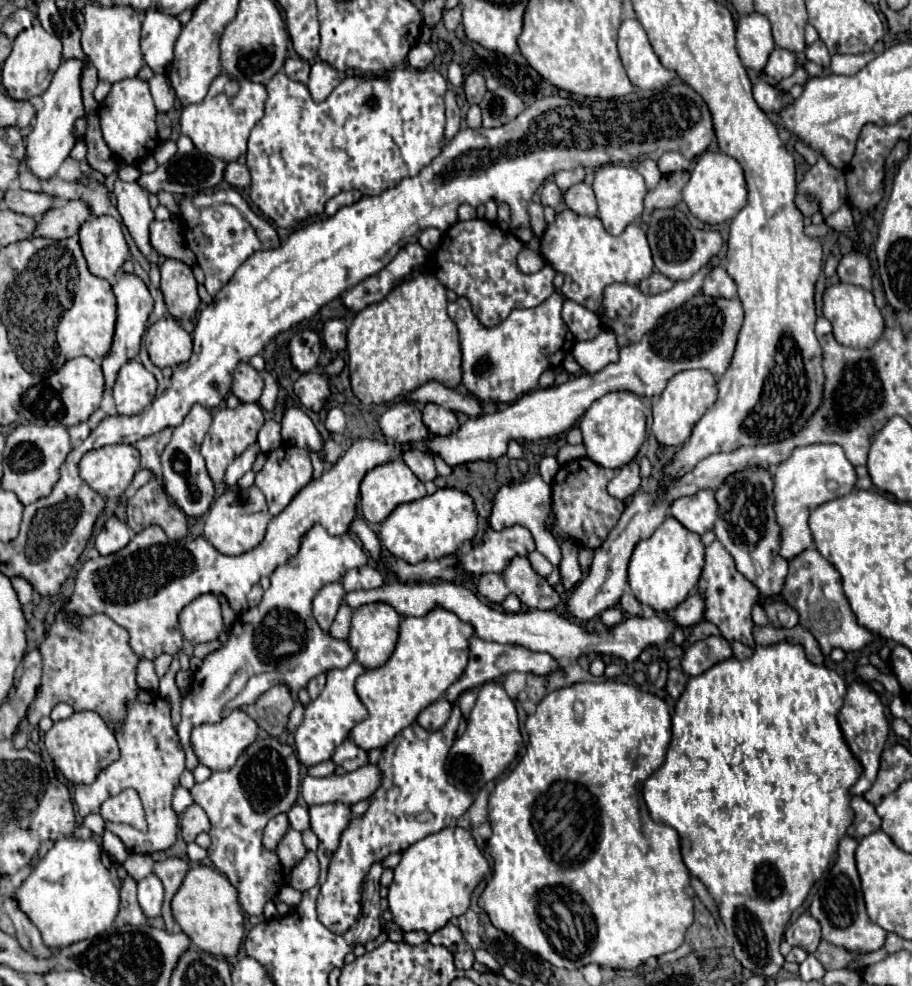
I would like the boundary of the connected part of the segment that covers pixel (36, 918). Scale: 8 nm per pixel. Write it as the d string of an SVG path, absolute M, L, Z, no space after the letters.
M90 837L86 841L78 839L58 839L56 845L46 853L46 857L38 863L36 871L16 889L14 897L20 903L20 909L30 917L30 921L40 929L44 945L50 949L68 947L82 939L92 939L104 931L108 931L116 919L118 905L120 905L120 877L116 873L116 865L112 863L110 855L100 849L100 845Z

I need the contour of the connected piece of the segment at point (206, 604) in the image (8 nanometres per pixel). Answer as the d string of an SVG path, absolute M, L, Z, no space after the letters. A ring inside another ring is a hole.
M204 593L188 603L180 611L180 629L182 635L194 645L214 641L222 631L222 611L218 597L214 593Z

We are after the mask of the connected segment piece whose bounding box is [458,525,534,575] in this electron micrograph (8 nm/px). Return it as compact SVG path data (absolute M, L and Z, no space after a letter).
M512 525L502 531L488 529L480 547L472 549L464 557L458 557L458 567L470 575L502 573L514 557L528 555L532 551L534 539L526 533L526 529L520 529L520 525Z

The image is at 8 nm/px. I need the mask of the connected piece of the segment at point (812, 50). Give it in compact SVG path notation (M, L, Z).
M816 41L816 43L808 45L808 49L806 49L806 57L808 57L810 61L818 63L818 65L824 67L824 69L830 67L830 53L828 53L828 49L826 49L826 45L824 45L822 41Z

